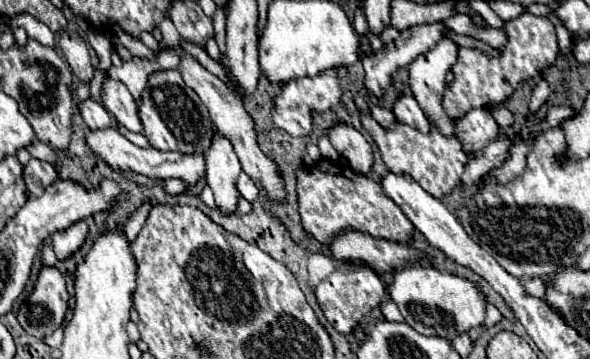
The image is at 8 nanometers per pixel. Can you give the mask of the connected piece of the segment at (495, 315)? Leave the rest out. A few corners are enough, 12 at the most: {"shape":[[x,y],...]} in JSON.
{"shape":[[492,304],[486,305],[483,327],[488,329],[503,319]]}

